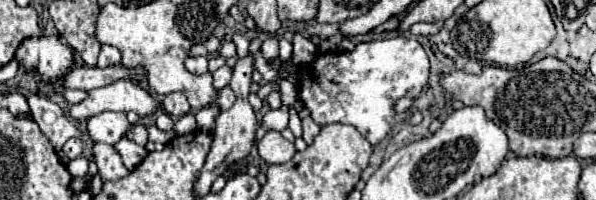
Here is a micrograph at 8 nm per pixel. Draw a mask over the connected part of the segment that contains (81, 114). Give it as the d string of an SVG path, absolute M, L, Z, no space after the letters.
M116 81L108 87L90 91L84 101L70 105L70 117L82 121L102 111L136 111L138 115L150 115L158 107L160 103L140 85L132 85L130 81Z

